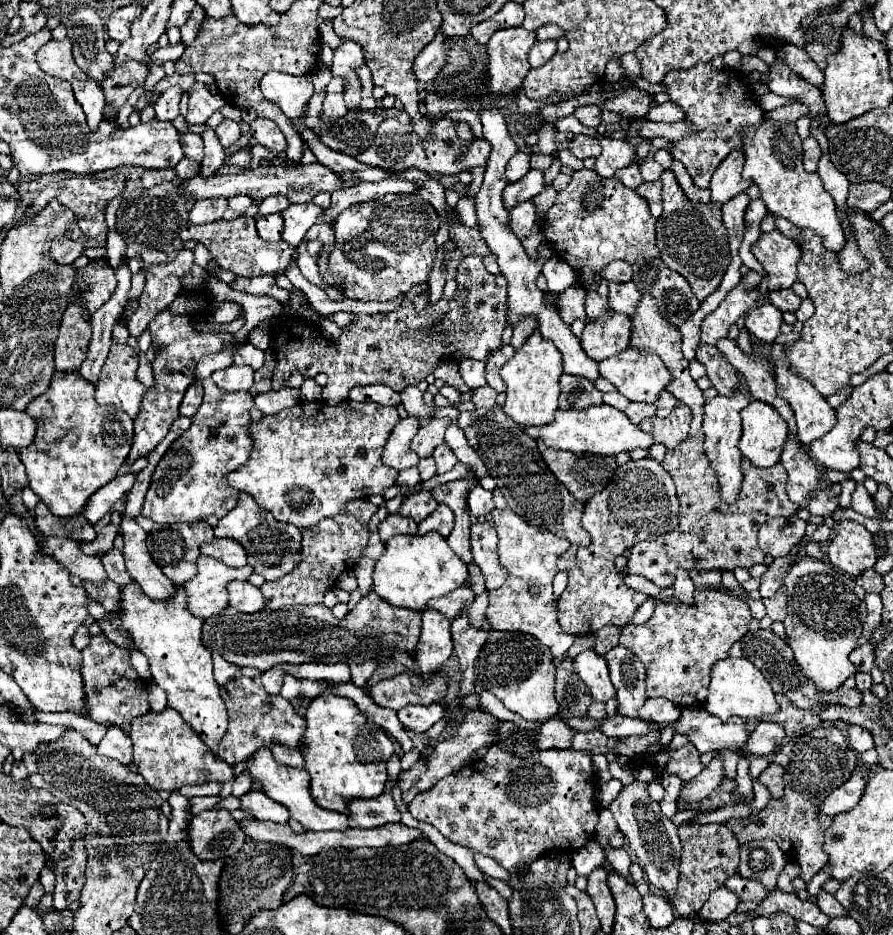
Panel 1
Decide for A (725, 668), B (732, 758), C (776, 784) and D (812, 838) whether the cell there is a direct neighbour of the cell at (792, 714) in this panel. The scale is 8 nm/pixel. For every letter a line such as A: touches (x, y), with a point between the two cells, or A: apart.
A: touches (778, 705)
B: apart
C: apart
D: touches (803, 731)

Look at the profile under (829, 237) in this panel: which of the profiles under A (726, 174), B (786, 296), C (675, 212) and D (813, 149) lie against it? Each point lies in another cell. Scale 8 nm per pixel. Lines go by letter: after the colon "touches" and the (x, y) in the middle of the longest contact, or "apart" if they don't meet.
A: touches (742, 168)
B: apart
C: apart
D: touches (802, 160)

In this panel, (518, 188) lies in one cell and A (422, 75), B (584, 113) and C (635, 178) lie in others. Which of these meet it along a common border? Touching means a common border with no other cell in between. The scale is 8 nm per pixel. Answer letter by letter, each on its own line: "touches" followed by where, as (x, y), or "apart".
A: apart
B: apart
C: apart

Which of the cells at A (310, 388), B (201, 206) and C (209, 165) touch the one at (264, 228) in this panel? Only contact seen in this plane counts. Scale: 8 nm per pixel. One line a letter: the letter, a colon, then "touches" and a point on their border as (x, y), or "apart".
A: apart
B: apart
C: apart

